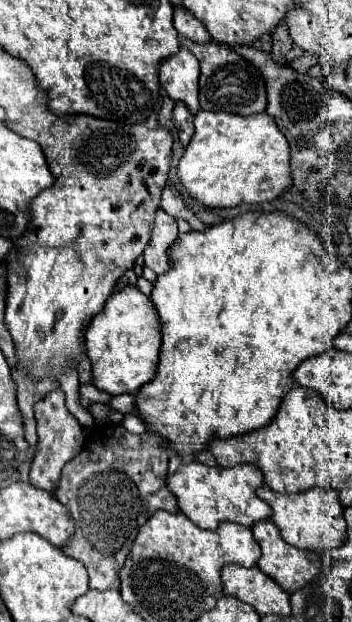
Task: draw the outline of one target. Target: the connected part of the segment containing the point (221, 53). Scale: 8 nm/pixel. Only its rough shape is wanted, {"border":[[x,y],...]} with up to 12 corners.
{"border":[[182,41],[200,61],[200,109],[266,111],[260,73],[232,49]]}

